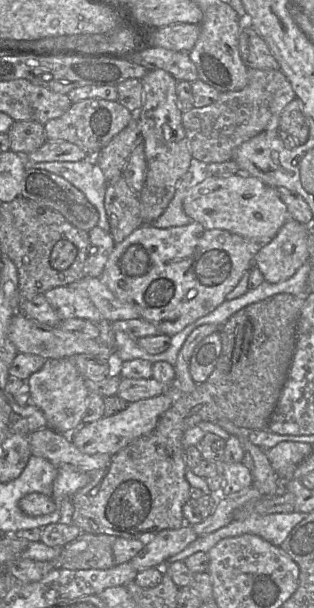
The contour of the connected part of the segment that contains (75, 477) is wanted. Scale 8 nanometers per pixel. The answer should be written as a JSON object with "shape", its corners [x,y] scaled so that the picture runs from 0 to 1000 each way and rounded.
{"shape":[[[185,771],[185,781],[169,794],[166,816],[178,837],[143,852],[153,852],[162,860],[188,859],[197,822],[226,819],[236,811],[274,799],[287,789],[290,780],[274,776]]]}

